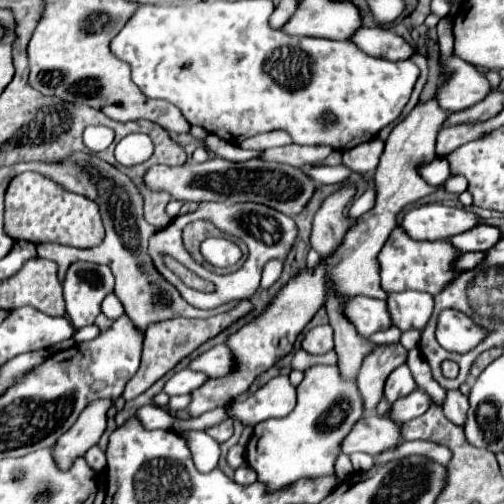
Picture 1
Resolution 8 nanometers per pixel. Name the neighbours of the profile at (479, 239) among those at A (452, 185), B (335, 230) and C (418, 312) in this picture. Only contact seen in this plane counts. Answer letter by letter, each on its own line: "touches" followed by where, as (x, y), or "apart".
A: apart
B: apart
C: apart

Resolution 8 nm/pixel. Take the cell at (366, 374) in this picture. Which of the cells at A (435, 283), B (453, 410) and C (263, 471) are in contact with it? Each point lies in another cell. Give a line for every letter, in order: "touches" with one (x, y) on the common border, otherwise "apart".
A: apart
B: apart
C: touches (359, 397)

